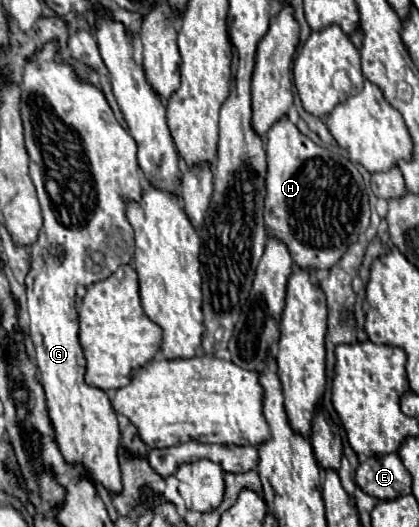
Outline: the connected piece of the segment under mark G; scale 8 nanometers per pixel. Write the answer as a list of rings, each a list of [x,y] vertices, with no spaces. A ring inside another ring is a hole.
[[[49,42],[43,46],[41,52],[35,54],[35,58],[31,58],[25,66],[25,74],[23,74],[23,92],[21,92],[21,116],[23,116],[23,128],[25,128],[25,146],[27,146],[27,152],[29,152],[29,158],[31,158],[31,164],[29,164],[29,174],[31,174],[31,180],[37,188],[37,196],[39,196],[39,202],[41,202],[41,210],[43,210],[43,228],[41,228],[41,234],[39,234],[39,240],[31,246],[31,256],[33,256],[33,262],[31,262],[31,270],[27,274],[27,310],[29,310],[29,336],[31,336],[31,342],[33,342],[33,348],[35,348],[35,360],[37,360],[37,368],[41,372],[41,384],[43,384],[43,390],[45,390],[45,396],[47,396],[47,412],[49,412],[49,418],[51,418],[51,424],[53,424],[53,430],[55,430],[55,440],[57,440],[57,446],[63,454],[63,458],[69,462],[69,464],[81,464],[89,478],[97,484],[101,484],[105,490],[109,490],[111,494],[121,494],[121,470],[119,470],[119,458],[117,458],[117,450],[119,450],[119,440],[121,440],[121,432],[119,432],[119,424],[117,424],[117,414],[113,412],[111,408],[111,402],[107,398],[107,394],[103,390],[97,390],[93,386],[87,386],[83,376],[85,376],[85,356],[83,356],[83,348],[79,344],[79,336],[77,336],[77,316],[75,316],[75,290],[77,286],[89,286],[89,284],[95,284],[103,278],[107,278],[111,272],[115,272],[119,266],[123,264],[131,264],[133,262],[133,250],[135,250],[135,244],[133,244],[133,228],[127,220],[127,204],[129,202],[139,202],[141,200],[141,174],[139,174],[139,166],[137,166],[137,144],[133,140],[133,136],[121,128],[121,124],[115,120],[103,92],[91,84],[83,84],[77,74],[71,70],[71,66],[65,66],[61,62],[55,60],[55,54],[57,54],[57,44],[55,42]]]

